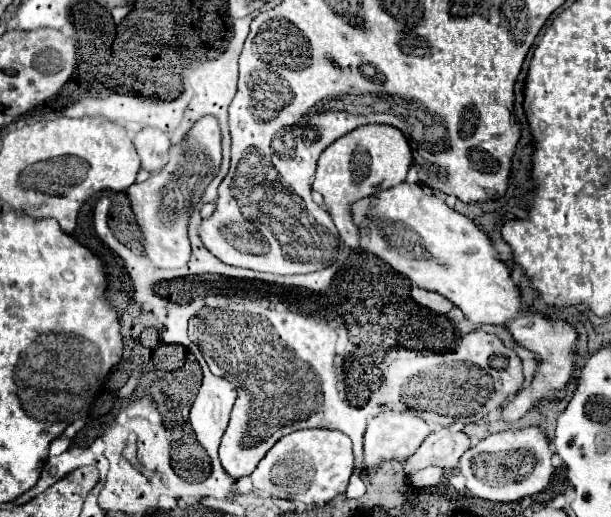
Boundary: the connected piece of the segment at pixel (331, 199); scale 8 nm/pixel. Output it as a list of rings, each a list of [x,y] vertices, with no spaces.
[[[366,124],[356,128],[354,132],[334,140],[334,144],[322,152],[312,188],[324,196],[324,202],[330,208],[330,216],[340,232],[340,240],[348,248],[358,248],[358,228],[350,220],[350,202],[378,192],[376,188],[390,188],[404,182],[410,164],[410,144],[406,136],[398,132],[398,128],[390,128],[390,124]]]

